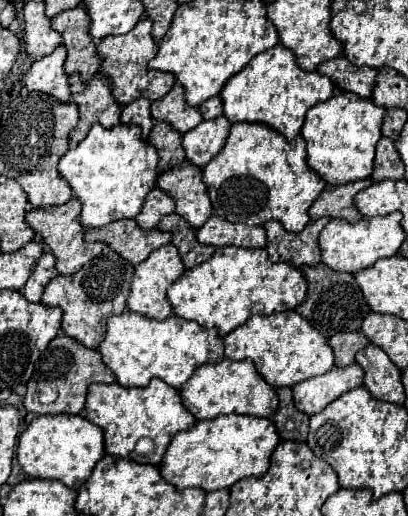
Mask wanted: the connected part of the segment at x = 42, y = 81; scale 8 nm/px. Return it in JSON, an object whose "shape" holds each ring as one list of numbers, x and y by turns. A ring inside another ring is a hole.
{"shape":[[58,46,50,56,36,60,24,76,24,86,28,92,44,92,58,102,70,102,68,76,64,72,64,46]]}

